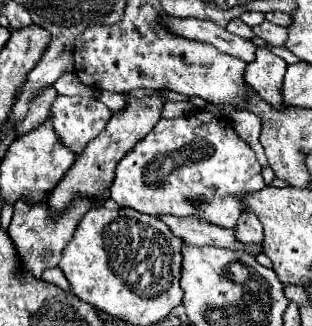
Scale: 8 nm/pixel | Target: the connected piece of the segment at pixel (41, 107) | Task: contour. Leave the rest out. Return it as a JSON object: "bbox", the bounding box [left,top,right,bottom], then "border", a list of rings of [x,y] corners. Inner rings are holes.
{"bbox":[16,86,58,134],"border":[[[52,86],[46,88],[44,92],[40,92],[40,96],[36,96],[36,100],[32,100],[30,112],[28,112],[26,120],[16,128],[16,134],[26,134],[32,128],[36,128],[38,124],[42,124],[42,120],[46,120],[48,112],[50,112],[50,106],[56,100],[56,96],[58,94],[56,94],[56,90]]]}

